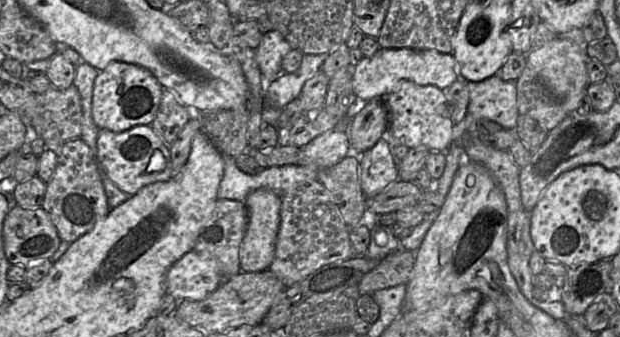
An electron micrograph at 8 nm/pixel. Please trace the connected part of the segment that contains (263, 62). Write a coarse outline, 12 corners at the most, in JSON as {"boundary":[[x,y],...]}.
{"boundary":[[279,31],[263,34],[256,59],[265,82],[283,73],[291,49]]}

